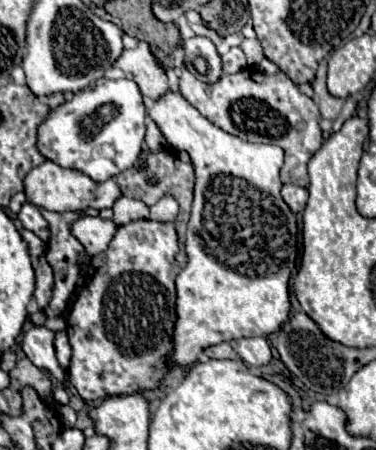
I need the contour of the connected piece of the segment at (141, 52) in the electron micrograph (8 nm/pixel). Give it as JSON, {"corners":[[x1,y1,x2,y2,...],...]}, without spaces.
{"corners":[[140,42,134,50,124,50,114,66,118,66,126,74,126,78,134,80,140,86,142,94,150,100,158,100,162,98,162,94,170,92,168,76,152,56,146,42]]}

